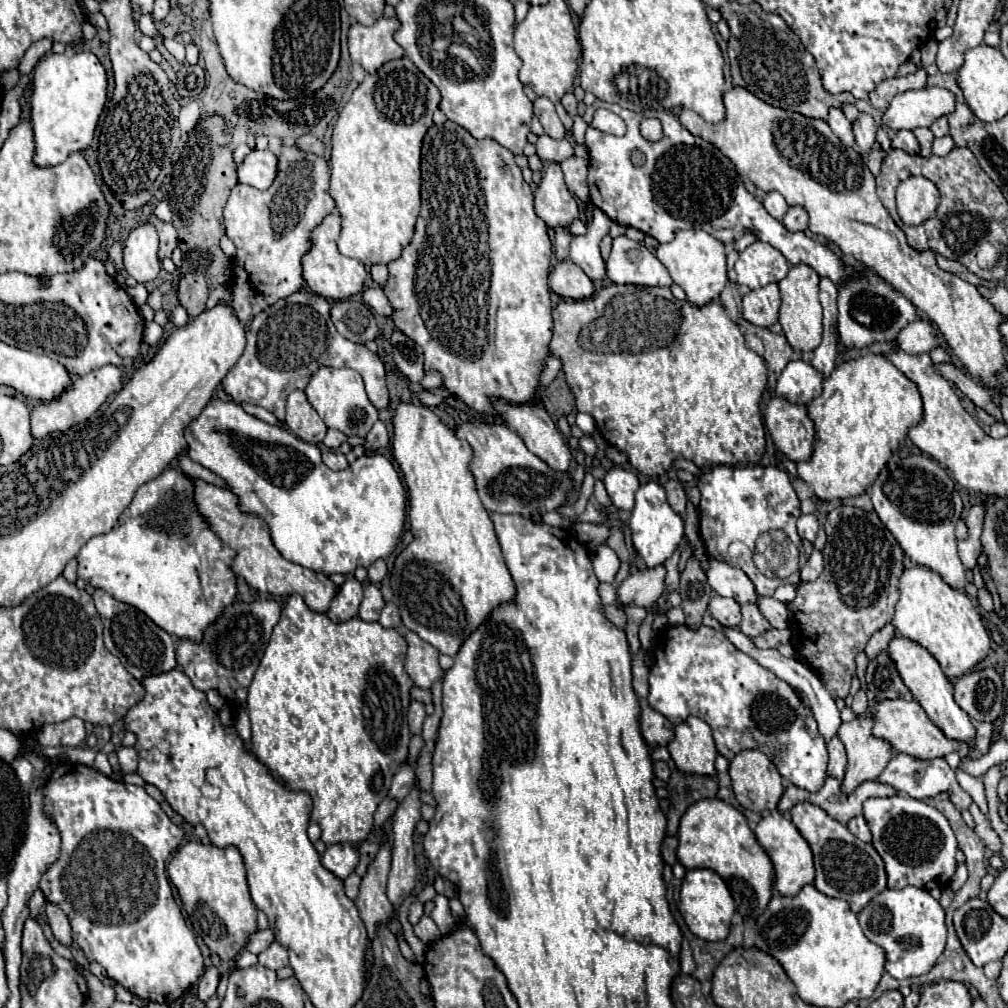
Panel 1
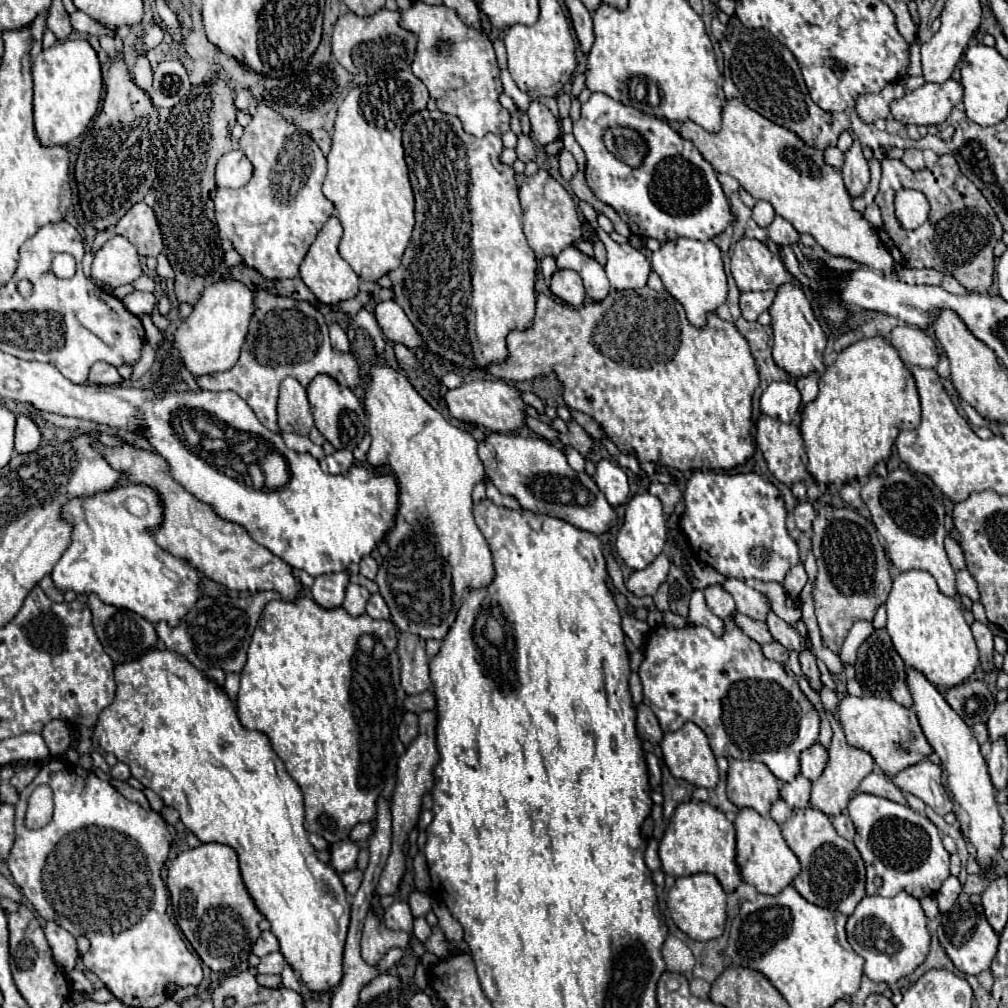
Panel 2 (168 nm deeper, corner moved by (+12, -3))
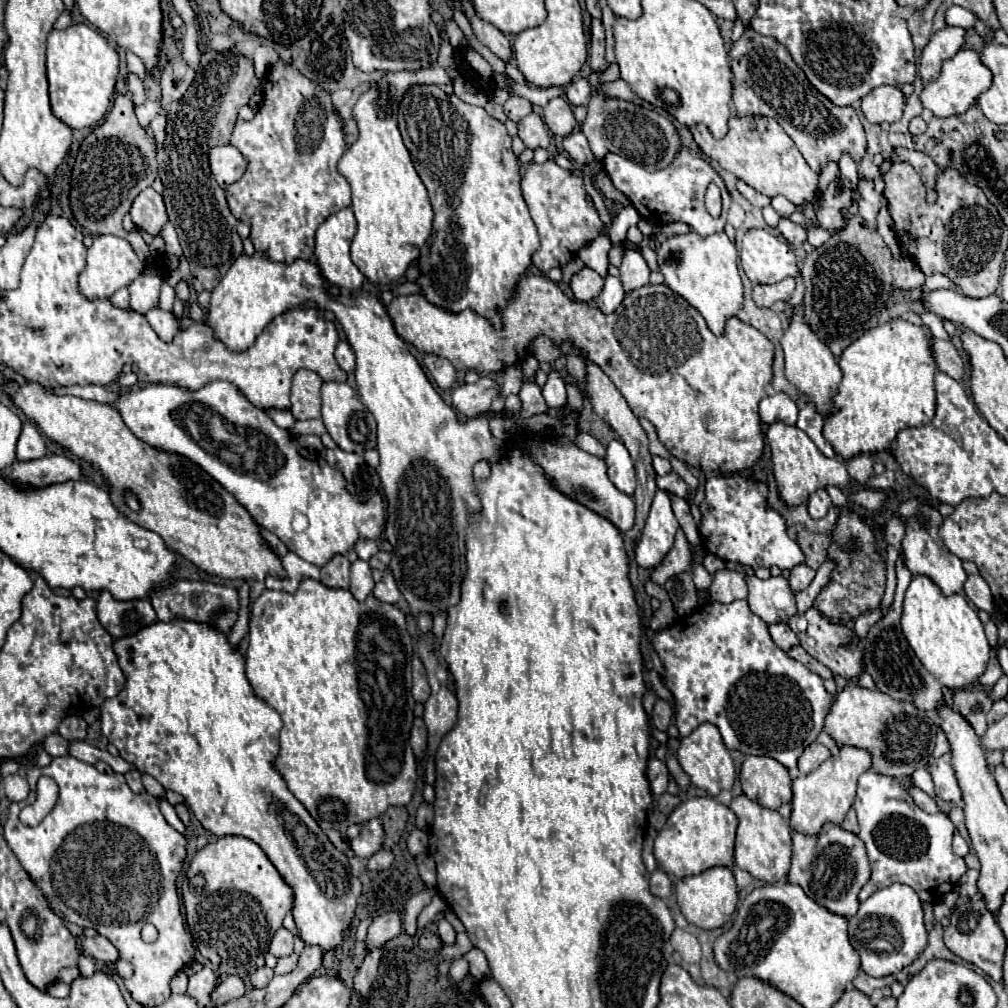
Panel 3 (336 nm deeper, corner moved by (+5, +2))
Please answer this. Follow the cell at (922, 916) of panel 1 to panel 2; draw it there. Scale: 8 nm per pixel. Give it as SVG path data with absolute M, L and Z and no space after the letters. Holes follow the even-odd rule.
M906 892L892 898L864 896L854 914L848 916L846 934L854 952L866 960L864 974L872 982L892 984L912 974L926 960L930 952L930 932L926 924L928 920L920 908L920 902Z

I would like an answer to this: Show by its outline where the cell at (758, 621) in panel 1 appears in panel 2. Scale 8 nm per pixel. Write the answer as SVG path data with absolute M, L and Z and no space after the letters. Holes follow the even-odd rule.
M734 614L734 622L736 622L736 626L738 626L748 638L756 640L758 644L766 644L766 642L772 640L766 622L752 620L750 616L744 616L744 614Z

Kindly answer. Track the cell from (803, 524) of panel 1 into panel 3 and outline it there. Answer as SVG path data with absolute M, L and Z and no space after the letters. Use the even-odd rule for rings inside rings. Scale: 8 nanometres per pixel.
M819 489L819 491L815 491L815 493L811 495L811 499L809 499L809 505L807 505L807 507L809 507L809 515L811 515L813 519L821 519L821 517L827 515L829 505L831 505L831 499L829 499L827 491L825 491L825 489Z

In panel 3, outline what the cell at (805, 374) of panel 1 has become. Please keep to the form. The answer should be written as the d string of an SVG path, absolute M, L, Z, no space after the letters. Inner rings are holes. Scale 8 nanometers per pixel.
M773 393L761 399L759 417L763 425L771 425L773 421L781 421L785 425L795 425L797 421L797 405L785 393Z

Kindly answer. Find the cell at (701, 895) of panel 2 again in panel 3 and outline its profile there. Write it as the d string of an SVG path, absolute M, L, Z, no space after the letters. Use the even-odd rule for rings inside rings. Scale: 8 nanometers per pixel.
M711 867L699 875L685 877L675 885L675 897L685 919L701 929L717 929L729 921L731 913L737 907L737 887L735 877L729 867Z

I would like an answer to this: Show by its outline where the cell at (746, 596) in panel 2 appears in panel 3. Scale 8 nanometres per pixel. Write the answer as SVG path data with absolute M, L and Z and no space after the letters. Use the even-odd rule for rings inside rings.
M749 577L749 607L765 623L787 623L789 617L797 613L795 593L783 577L769 577L767 581L759 577Z

